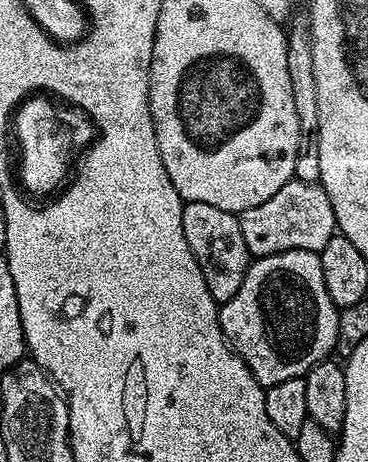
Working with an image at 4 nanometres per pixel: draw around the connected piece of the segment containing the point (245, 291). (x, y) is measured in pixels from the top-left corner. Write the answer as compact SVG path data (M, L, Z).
M290 250L280 254L270 254L264 258L255 258L252 261L245 272L245 280L241 280L241 288L237 288L237 296L233 296L233 300L219 306L219 327L232 351L250 368L255 379L259 381L259 385L266 388L273 384L281 384L281 380L302 378L304 374L309 372L309 368L313 368L313 364L332 357L338 338L339 313L340 311L333 304L333 300L329 300L329 292L325 292L325 276L321 272L321 260L318 253L314 250Z

